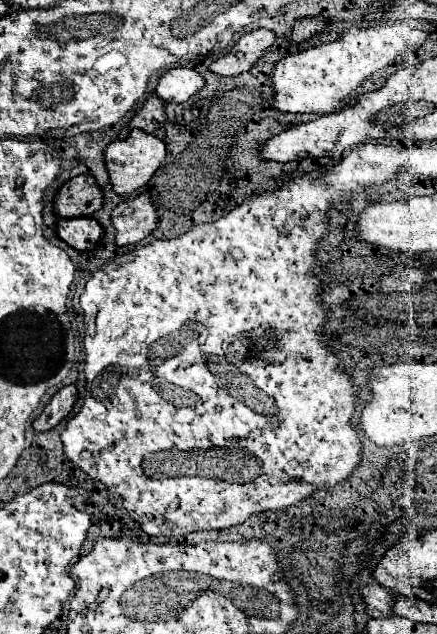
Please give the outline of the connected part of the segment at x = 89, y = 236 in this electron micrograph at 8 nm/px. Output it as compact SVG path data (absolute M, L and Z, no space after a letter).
M79 216L69 220L59 220L55 224L55 234L75 250L91 250L99 244L103 228L91 216Z

